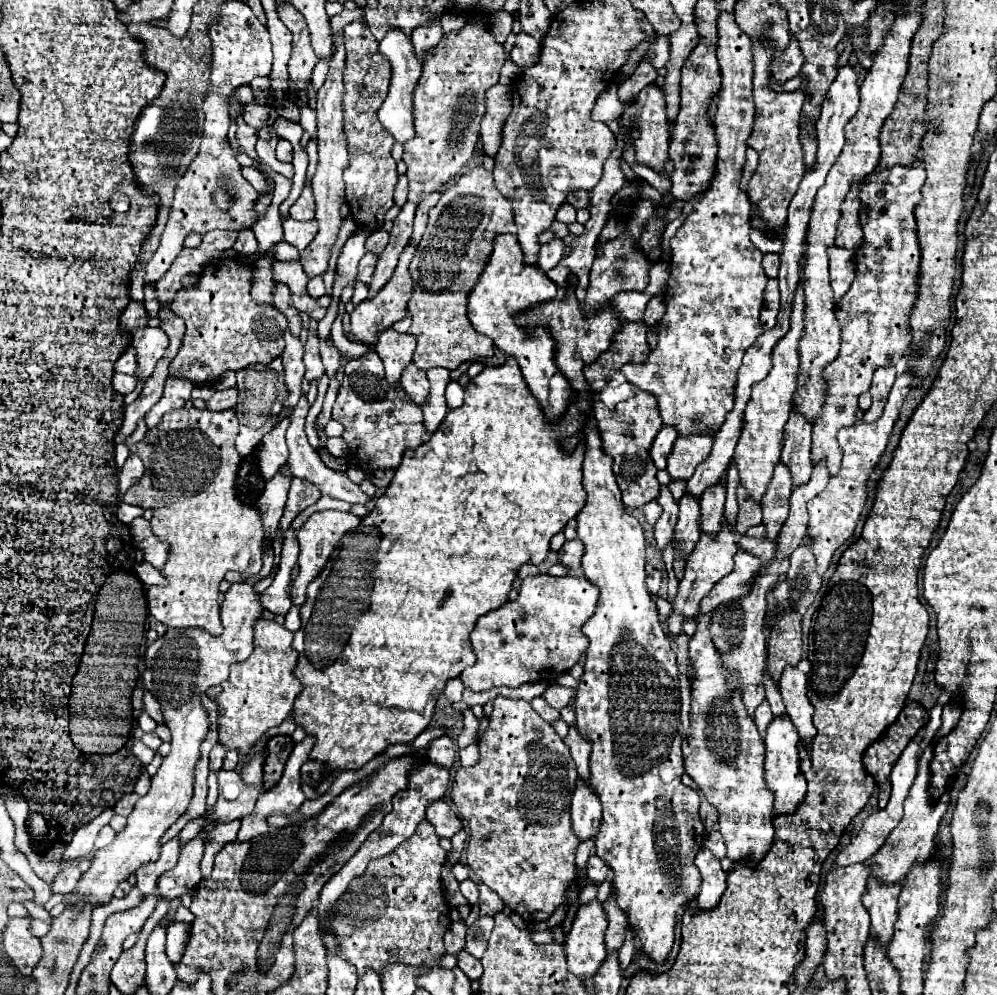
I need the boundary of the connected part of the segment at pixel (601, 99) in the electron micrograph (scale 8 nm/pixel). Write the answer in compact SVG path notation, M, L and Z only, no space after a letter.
M609 85L597 97L595 107L591 111L591 119L601 121L601 123L607 123L607 121L619 119L621 113L623 113L623 109L621 109L621 101L617 99L617 85Z

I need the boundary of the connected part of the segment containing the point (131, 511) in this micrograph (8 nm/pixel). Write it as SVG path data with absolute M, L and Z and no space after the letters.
M119 503L119 511L117 511L117 517L119 517L119 521L123 521L123 523L127 523L127 525L131 525L133 523L133 519L137 519L137 517L141 517L143 515L143 507L137 507L137 505L127 505L127 503Z

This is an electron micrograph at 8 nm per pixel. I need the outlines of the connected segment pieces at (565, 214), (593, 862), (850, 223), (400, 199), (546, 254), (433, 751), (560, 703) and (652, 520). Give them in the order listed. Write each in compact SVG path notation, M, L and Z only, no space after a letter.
M563 203L561 207L559 207L559 211L557 211L557 221L561 221L561 223L573 223L575 221L575 215L577 215L577 209L575 207L569 207L569 203Z
M593 853L589 857L589 863L587 863L587 875L593 883L601 883L601 881L611 877L611 871L609 871L609 865L605 865L605 861L601 861L601 857L597 857Z
M847 197L841 205L841 223L837 223L835 243L855 251L863 243L863 231L859 225L859 197Z
M399 177L397 189L395 189L395 205L403 207L407 201L407 177Z
M559 237L551 239L549 243L541 245L539 263L537 263L537 265L547 273L549 269L553 269L553 267L559 263L559 259L563 257L563 251L565 251L565 241L559 239Z
M441 735L437 739L433 739L427 747L427 757L429 761L443 765L443 767L451 767L455 761L455 747L449 735Z
M551 685L545 689L543 699L553 707L553 709L563 709L565 705L571 703L571 689L561 687L561 685Z
M655 499L649 501L649 503L645 503L643 505L643 511L645 511L645 519L647 519L649 525L655 525L657 519L661 517L661 505Z

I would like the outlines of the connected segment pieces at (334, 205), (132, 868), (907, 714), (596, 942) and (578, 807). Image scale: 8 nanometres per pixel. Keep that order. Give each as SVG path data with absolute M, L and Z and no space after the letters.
M333 35L333 43L335 43L335 53L331 57L329 63L329 73L327 79L323 83L323 87L317 93L317 147L319 147L319 165L317 171L313 175L311 187L315 193L315 211L317 211L317 223L319 223L319 231L315 235L315 239L309 243L309 247L305 251L301 251L301 259L299 263L303 265L305 273L309 277L313 275L323 275L327 269L327 261L329 261L329 251L337 239L339 227L341 227L341 215L339 215L339 207L345 203L345 183L343 183L343 171L345 167L349 167L349 149L345 143L345 129L343 129L343 121L345 115L341 111L341 95L345 93L343 89L343 69L345 69L345 43L343 43L343 35Z
M251 575L241 583L233 583L231 589L225 593L225 601L221 603L221 623L223 623L223 633L219 637L209 635L207 631L201 631L201 627L187 627L187 629L175 629L169 627L165 635L157 637L157 641L153 641L147 651L145 651L145 671L143 671L143 687L147 691L153 693L153 697L161 703L161 711L165 717L165 725L171 731L171 753L163 759L159 771L151 777L151 789L147 795L143 795L137 803L133 813L127 817L127 827L117 833L117 839L105 847L99 849L91 861L91 867L87 869L87 873L81 875L77 887L73 889L73 897L71 897L71 905L77 903L109 903L113 897L115 887L119 885L119 881L127 879L131 873L135 873L141 865L149 863L149 861L157 861L159 857L159 839L161 835L179 819L181 813L185 813L185 809L189 807L191 799L193 799L193 785L195 785L195 769L197 763L201 759L201 743L205 739L205 735L209 733L209 713L201 703L201 695L207 693L209 687L213 685L221 685L225 683L225 679L229 679L229 665L237 663L237 661L245 661L253 652L254 644L254 628L257 619L263 615L263 605L261 605L261 595L255 591L255 585L259 583L259 575Z
M909 701L903 711L899 713L897 721L887 727L887 731L869 745L869 749L863 755L865 769L873 775L877 787L879 787L879 807L885 807L891 793L889 773L893 765L897 763L901 751L907 747L909 739L929 723L929 713L921 703Z
M593 899L577 909L573 927L565 941L565 955L567 969L579 979L595 975L595 971L603 963L607 955L603 941L605 929L607 915L599 899Z
M579 779L573 801L571 801L571 823L573 831L579 835L579 839L595 837L601 825L601 803L597 799L597 793L593 787L589 787L587 781Z

